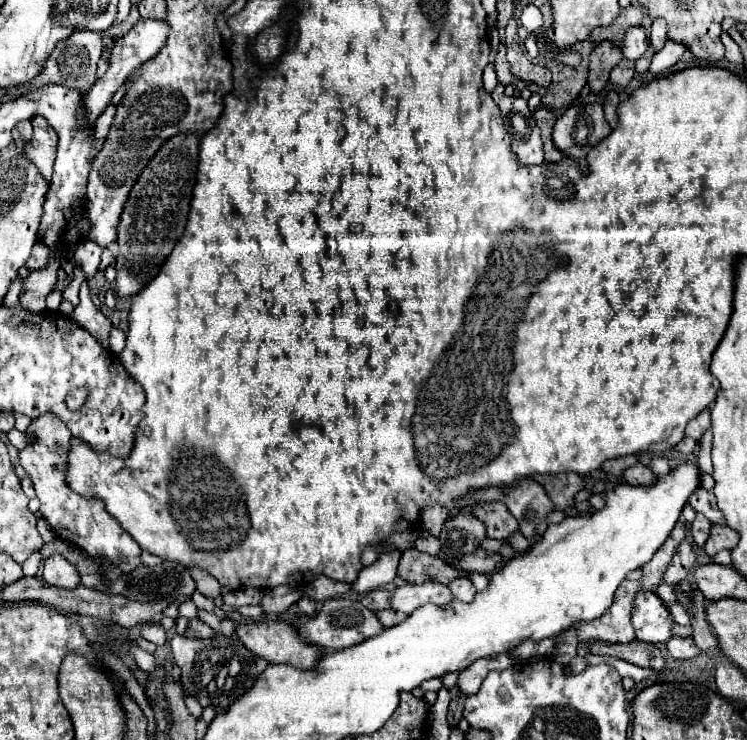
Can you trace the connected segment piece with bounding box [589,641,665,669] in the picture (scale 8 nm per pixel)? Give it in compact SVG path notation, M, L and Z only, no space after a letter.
M631 641L627 645L613 645L613 643L599 643L593 647L589 647L593 653L599 655L611 655L611 657L619 657L625 659L633 665L639 667L653 667L653 669L663 669L665 667L665 657L661 653L661 649L657 645L645 643L645 641Z

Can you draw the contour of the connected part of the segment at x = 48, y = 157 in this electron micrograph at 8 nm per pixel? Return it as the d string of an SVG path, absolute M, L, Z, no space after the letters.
M33 117L33 139L23 147L23 155L37 165L41 177L51 183L51 173L53 173L53 161L55 161L55 151L57 151L57 133L47 125L43 117Z

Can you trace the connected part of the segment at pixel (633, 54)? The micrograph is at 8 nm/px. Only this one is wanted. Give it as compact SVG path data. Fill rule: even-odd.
M637 25L637 27L631 27L627 33L625 33L625 39L623 39L623 55L631 61L637 61L639 57L645 55L645 51L649 49L649 39L647 39L647 31Z

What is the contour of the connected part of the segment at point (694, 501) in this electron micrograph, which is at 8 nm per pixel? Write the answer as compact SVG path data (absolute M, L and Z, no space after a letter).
M699 487L699 489L689 497L689 503L691 503L691 507L693 507L697 513L703 513L711 523L725 525L725 521L723 521L723 513L719 513L715 495L713 495L711 491Z

